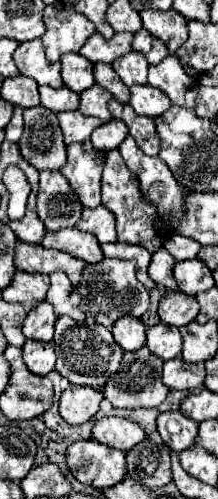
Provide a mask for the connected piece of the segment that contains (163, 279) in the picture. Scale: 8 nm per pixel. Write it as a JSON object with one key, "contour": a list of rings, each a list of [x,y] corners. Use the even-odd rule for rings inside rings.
{"contour":[[[159,247],[159,251],[153,253],[151,257],[151,263],[149,263],[149,277],[157,283],[157,285],[163,285],[165,289],[169,291],[177,291],[177,283],[173,279],[173,265],[175,265],[175,259],[173,255],[165,249],[165,247]]]}

